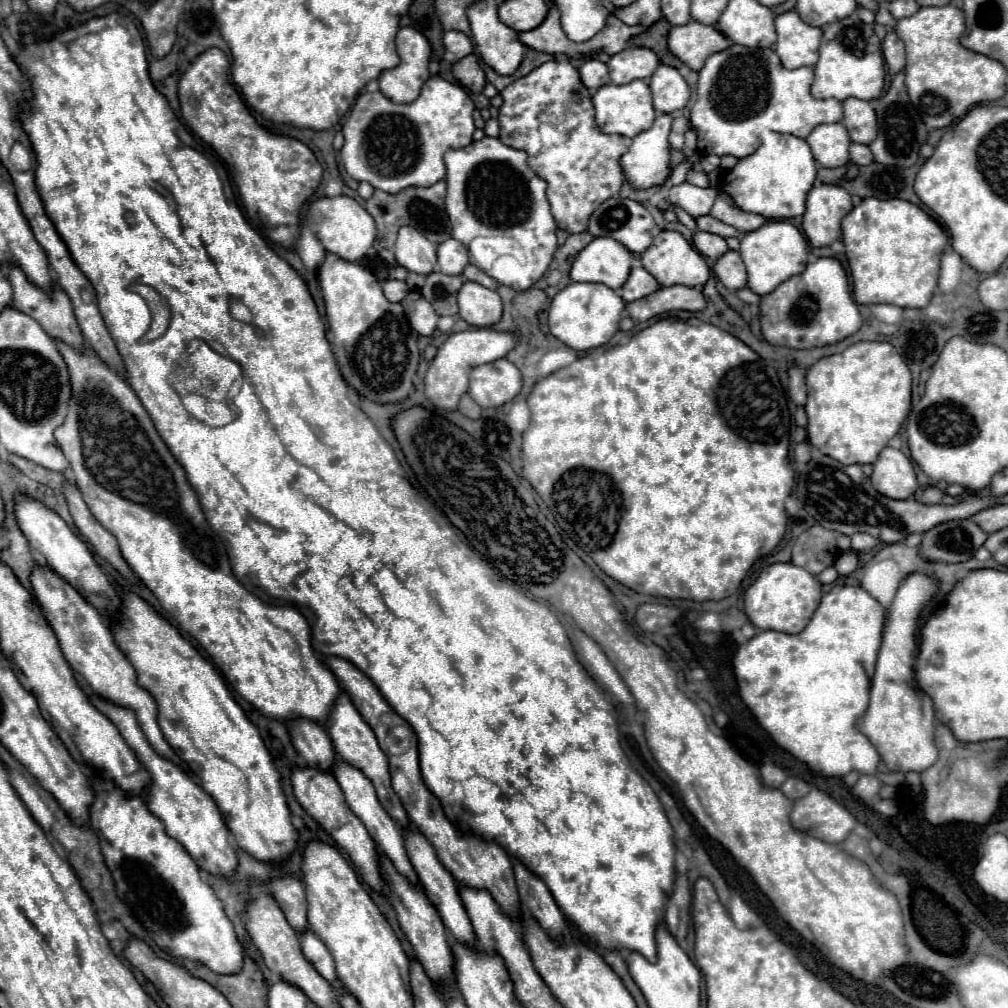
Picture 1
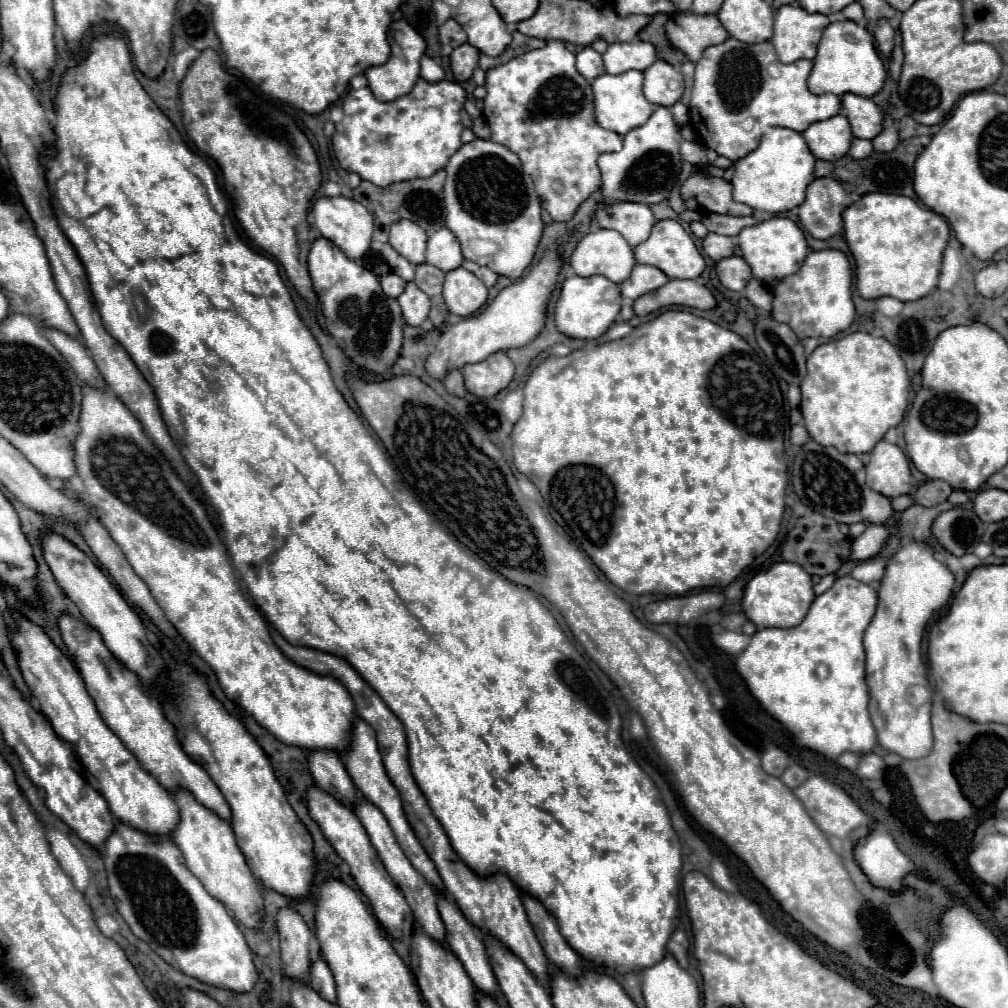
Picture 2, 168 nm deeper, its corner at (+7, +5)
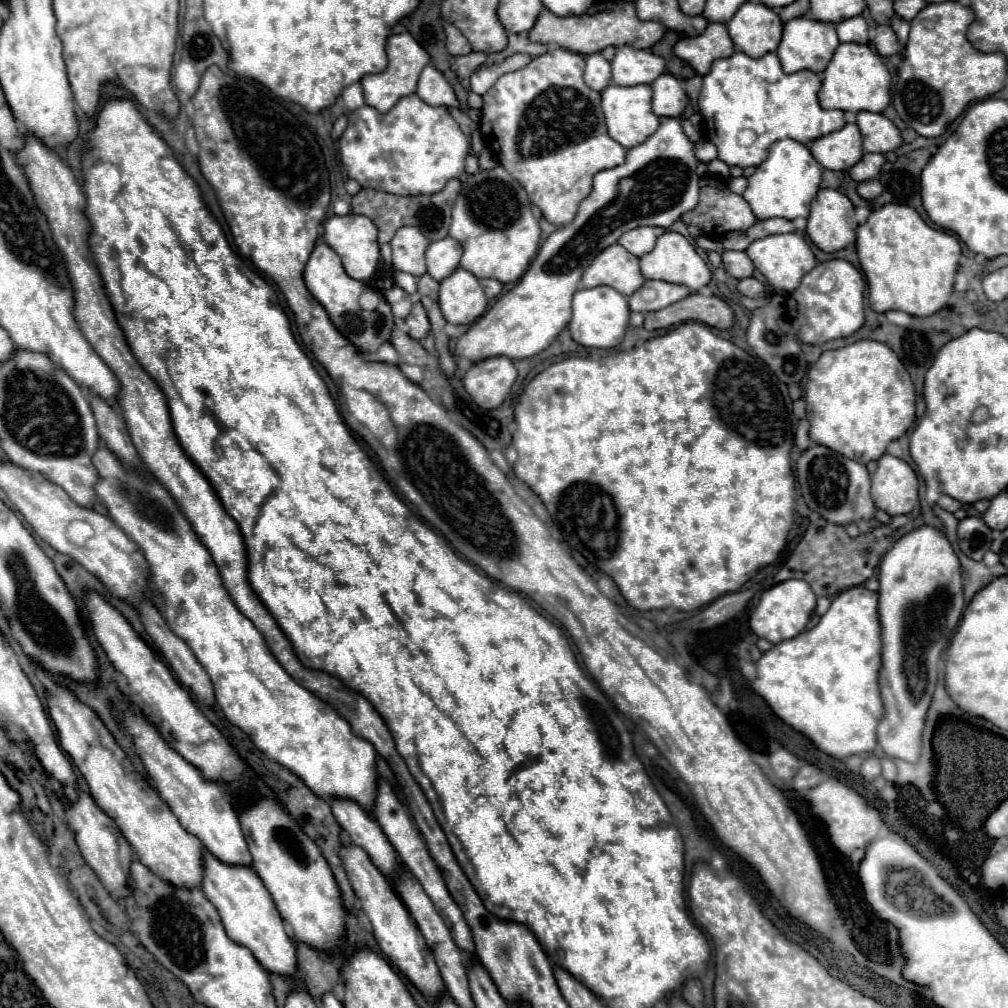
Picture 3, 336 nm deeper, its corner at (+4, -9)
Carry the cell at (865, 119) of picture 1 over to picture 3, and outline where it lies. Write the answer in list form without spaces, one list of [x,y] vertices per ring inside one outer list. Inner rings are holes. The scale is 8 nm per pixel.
[[[859,111],[857,127],[863,137],[863,149],[867,153],[889,153],[901,145],[899,129],[881,113]]]

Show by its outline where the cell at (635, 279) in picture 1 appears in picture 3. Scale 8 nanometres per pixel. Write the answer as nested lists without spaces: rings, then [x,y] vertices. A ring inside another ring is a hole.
[[[645,281],[631,297],[627,297],[627,303],[631,311],[647,313],[647,311],[659,311],[687,295],[691,295],[691,289],[687,287],[663,281]]]

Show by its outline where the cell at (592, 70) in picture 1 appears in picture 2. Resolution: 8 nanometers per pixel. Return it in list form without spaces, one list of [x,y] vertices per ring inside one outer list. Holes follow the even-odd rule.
[[[584,47],[584,49],[576,55],[576,69],[578,69],[580,75],[584,75],[588,81],[594,81],[598,75],[604,73],[602,55],[600,55],[598,51],[594,51],[592,47]]]

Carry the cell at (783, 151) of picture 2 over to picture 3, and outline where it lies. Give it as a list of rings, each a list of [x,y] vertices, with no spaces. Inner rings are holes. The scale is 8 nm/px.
[[[781,139],[771,145],[767,159],[755,169],[755,173],[747,179],[749,185],[743,193],[743,199],[749,203],[753,215],[757,219],[797,219],[809,215],[809,205],[815,199],[821,183],[821,165],[813,159],[811,151],[793,139]]]

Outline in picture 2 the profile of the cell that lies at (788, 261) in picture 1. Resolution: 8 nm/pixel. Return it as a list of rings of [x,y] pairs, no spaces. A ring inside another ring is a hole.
[[[772,217],[742,229],[738,235],[738,245],[742,249],[742,257],[752,267],[752,275],[762,283],[772,283],[774,279],[782,281],[784,277],[796,273],[808,255],[808,243],[802,229],[788,217]]]

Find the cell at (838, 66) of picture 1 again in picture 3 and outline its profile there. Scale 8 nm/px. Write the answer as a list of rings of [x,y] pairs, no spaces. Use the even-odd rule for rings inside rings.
[[[841,43],[835,49],[833,59],[823,71],[823,85],[819,91],[819,103],[823,109],[841,109],[841,111],[873,111],[881,113],[889,105],[889,87],[891,75],[883,65],[881,57],[861,43]]]

